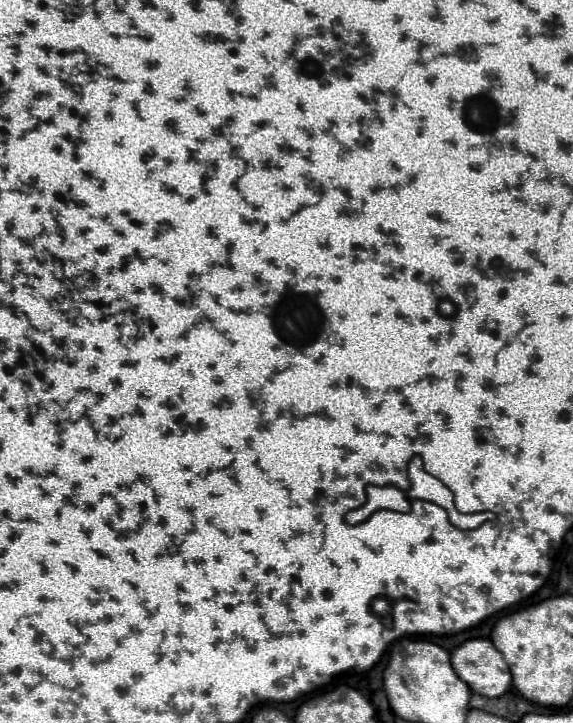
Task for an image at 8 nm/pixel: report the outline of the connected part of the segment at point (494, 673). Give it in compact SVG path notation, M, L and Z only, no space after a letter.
M469 639L451 653L455 673L485 697L499 697L511 687L511 673L503 655L489 639Z

